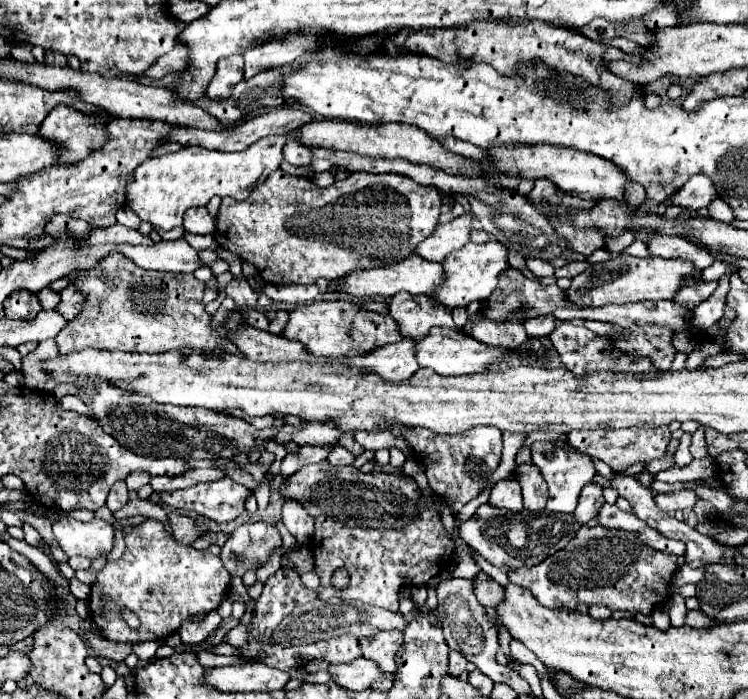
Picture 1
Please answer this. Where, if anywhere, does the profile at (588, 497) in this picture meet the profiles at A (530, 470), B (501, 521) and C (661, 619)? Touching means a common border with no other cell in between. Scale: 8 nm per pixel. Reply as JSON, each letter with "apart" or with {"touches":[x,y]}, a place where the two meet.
{"A":"apart","B":{"touches":[576,520]},"C":"apart"}

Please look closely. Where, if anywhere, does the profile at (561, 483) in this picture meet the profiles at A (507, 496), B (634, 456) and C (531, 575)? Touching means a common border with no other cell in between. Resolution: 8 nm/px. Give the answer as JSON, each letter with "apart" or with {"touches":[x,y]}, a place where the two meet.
{"A":"apart","B":{"touches":[582,452]},"C":"apart"}

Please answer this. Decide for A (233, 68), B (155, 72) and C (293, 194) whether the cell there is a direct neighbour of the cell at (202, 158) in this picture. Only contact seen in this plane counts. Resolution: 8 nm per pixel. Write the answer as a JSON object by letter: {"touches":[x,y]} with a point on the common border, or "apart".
{"A":"apart","B":"apart","C":{"touches":[252,190]}}

